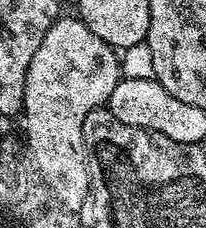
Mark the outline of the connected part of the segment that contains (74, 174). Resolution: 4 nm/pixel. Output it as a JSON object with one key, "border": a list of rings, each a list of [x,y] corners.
{"border":[[[60,16],[49,28],[49,32],[45,32],[45,40],[41,40],[41,48],[37,48],[37,53],[33,56],[33,64],[29,64],[29,72],[25,76],[25,96],[23,97],[21,119],[23,118],[23,126],[27,129],[27,150],[31,153],[31,159],[29,156],[30,165],[43,177],[43,183],[51,191],[54,200],[72,212],[78,212],[81,208],[81,204],[85,200],[87,189],[89,188],[89,172],[81,165],[85,158],[85,147],[83,144],[85,116],[89,116],[89,112],[106,107],[113,88],[117,88],[121,77],[118,57],[120,58],[120,55],[117,53],[115,47],[105,44],[105,40],[93,36],[93,32],[89,32],[89,28],[85,28],[85,24],[79,17],[71,16],[71,18],[67,18],[67,16]]]}

